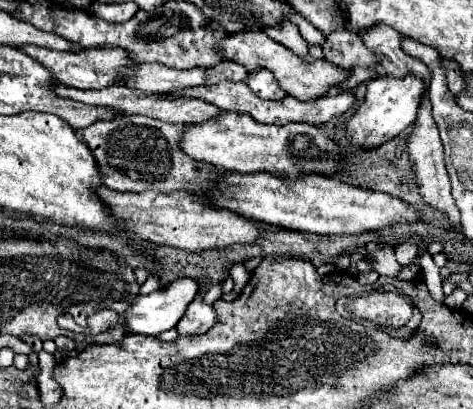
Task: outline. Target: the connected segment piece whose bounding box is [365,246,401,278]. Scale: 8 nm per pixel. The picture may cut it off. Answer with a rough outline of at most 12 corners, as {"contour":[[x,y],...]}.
{"contour":[[391,246],[365,258],[379,274],[397,278],[401,272]]}

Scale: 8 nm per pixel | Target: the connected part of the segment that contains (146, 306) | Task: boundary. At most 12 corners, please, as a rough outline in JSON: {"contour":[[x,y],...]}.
{"contour":[[177,280],[139,296],[125,312],[129,334],[177,326],[197,282]]}

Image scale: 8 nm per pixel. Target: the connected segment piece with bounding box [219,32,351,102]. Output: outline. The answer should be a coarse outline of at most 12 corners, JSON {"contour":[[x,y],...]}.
{"contour":[[263,32],[219,42],[249,72],[269,68],[299,100],[327,96],[349,70],[325,58],[295,56]]}

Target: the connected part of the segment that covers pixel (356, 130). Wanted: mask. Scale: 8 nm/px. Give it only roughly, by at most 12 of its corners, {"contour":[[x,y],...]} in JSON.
{"contour":[[415,74],[367,84],[347,122],[371,148],[415,122],[427,84]]}

